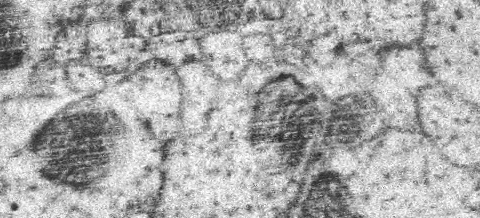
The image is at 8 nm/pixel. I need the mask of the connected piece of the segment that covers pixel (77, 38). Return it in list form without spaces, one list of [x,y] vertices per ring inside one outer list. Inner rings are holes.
[[[75,22],[66,25],[55,37],[55,45],[50,51],[51,63],[65,65],[77,61],[87,54],[86,24]]]

